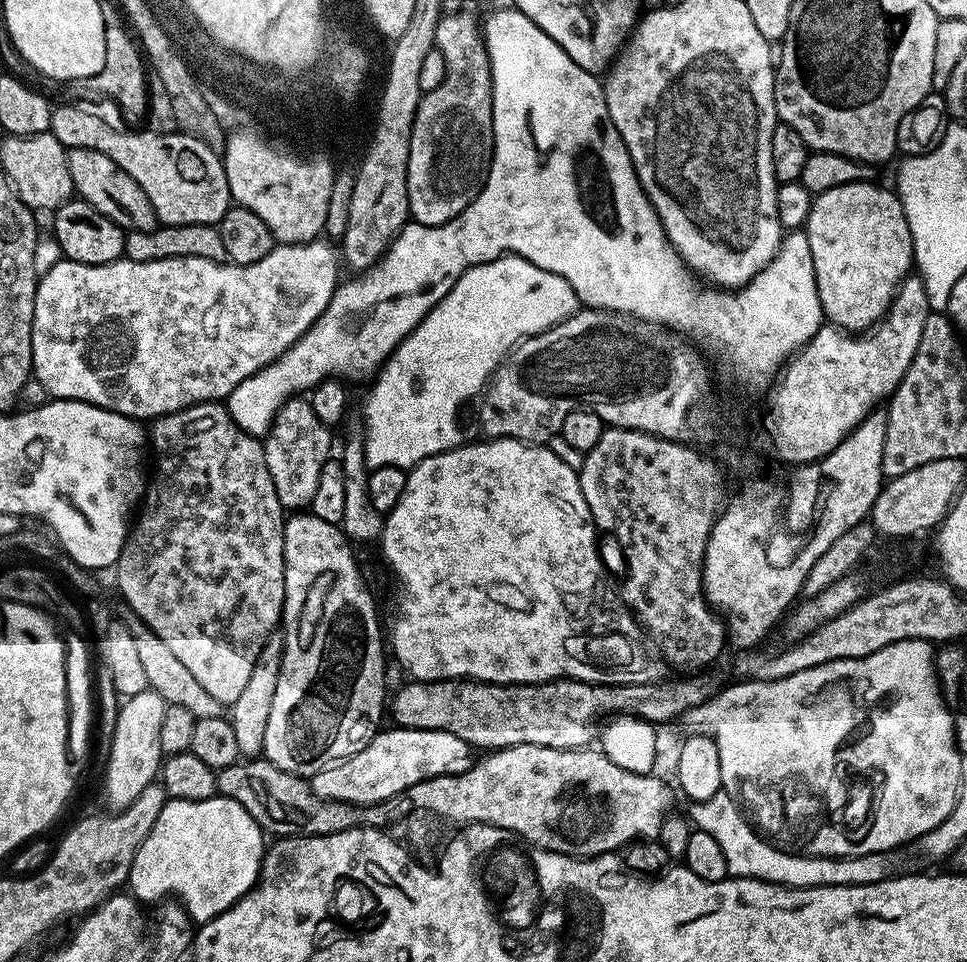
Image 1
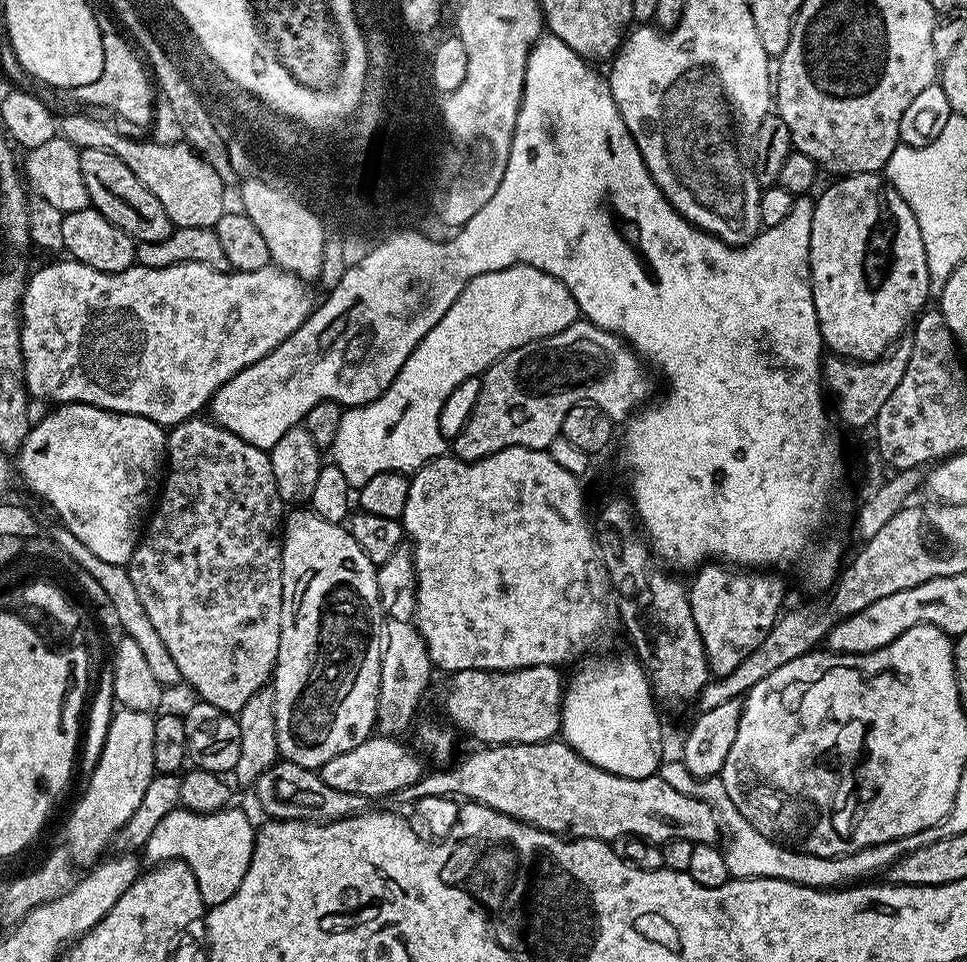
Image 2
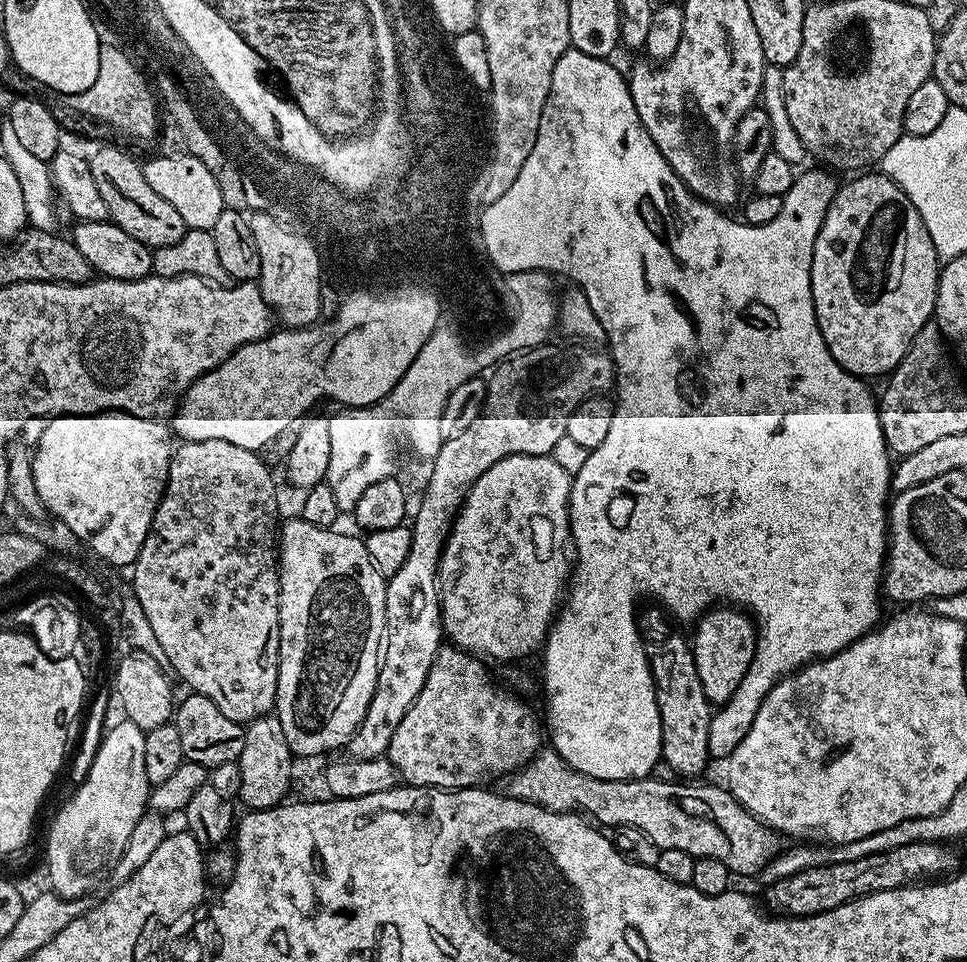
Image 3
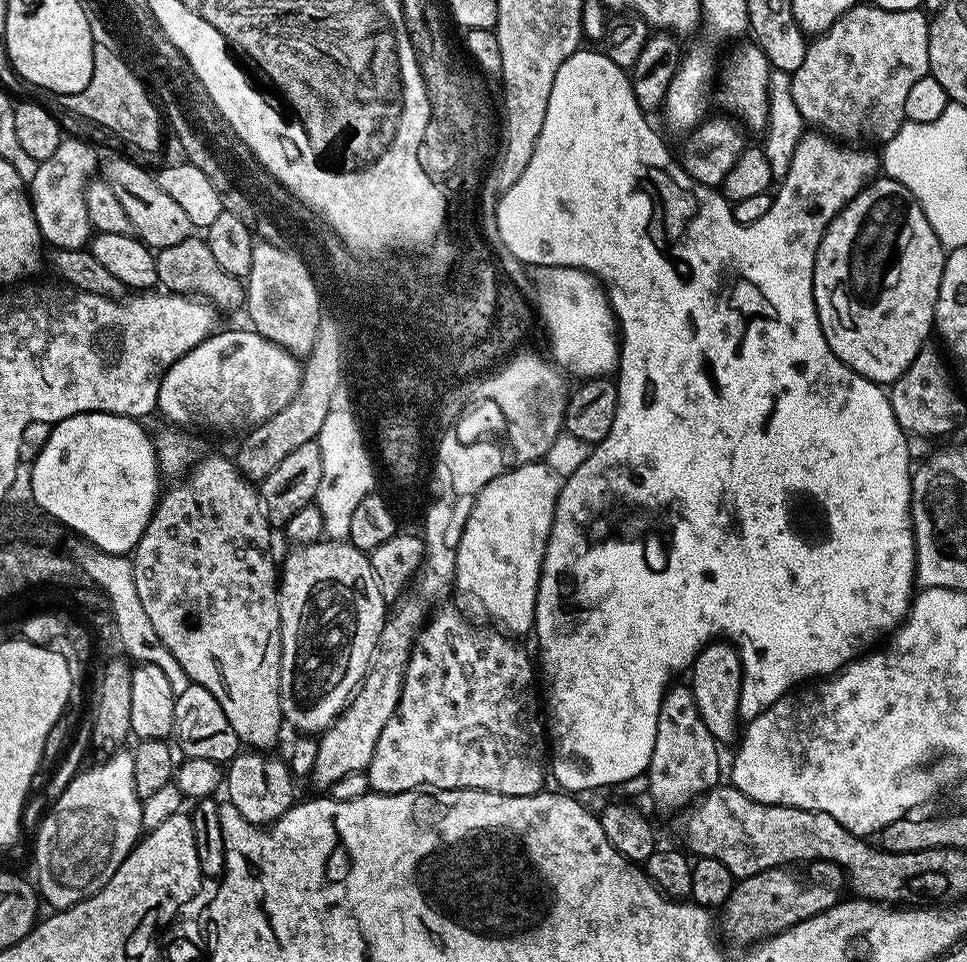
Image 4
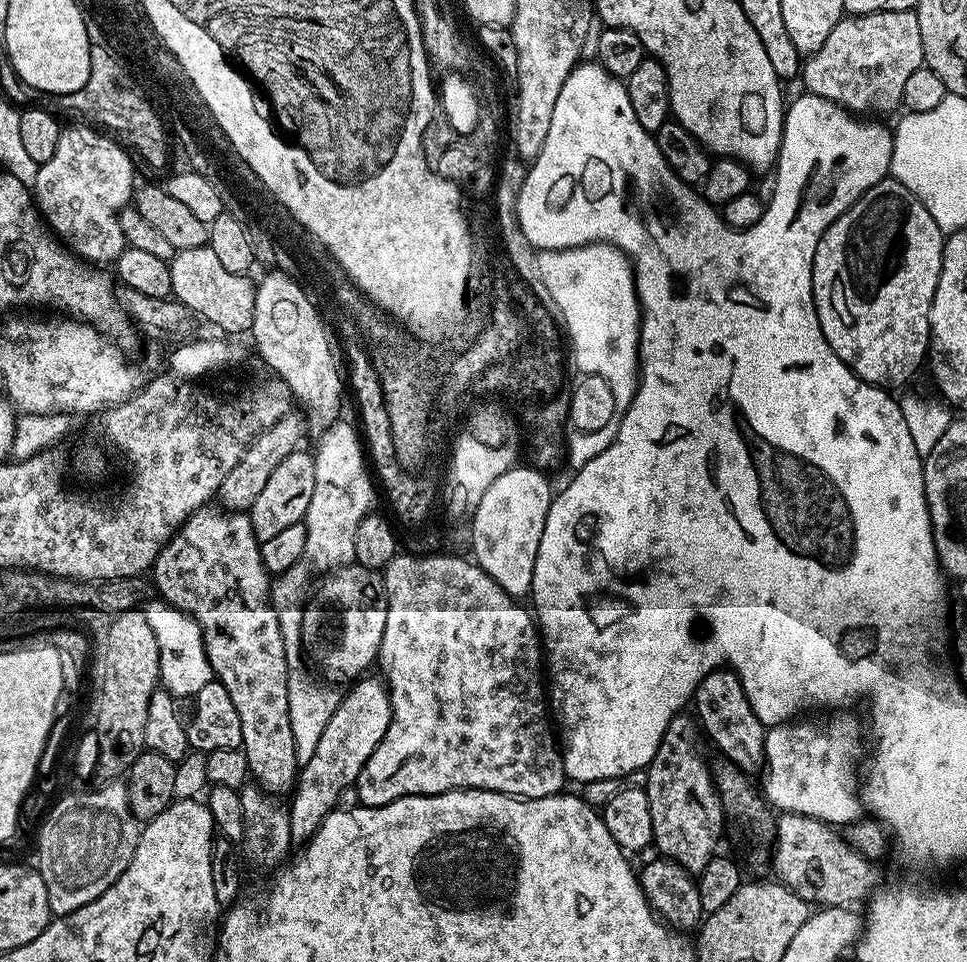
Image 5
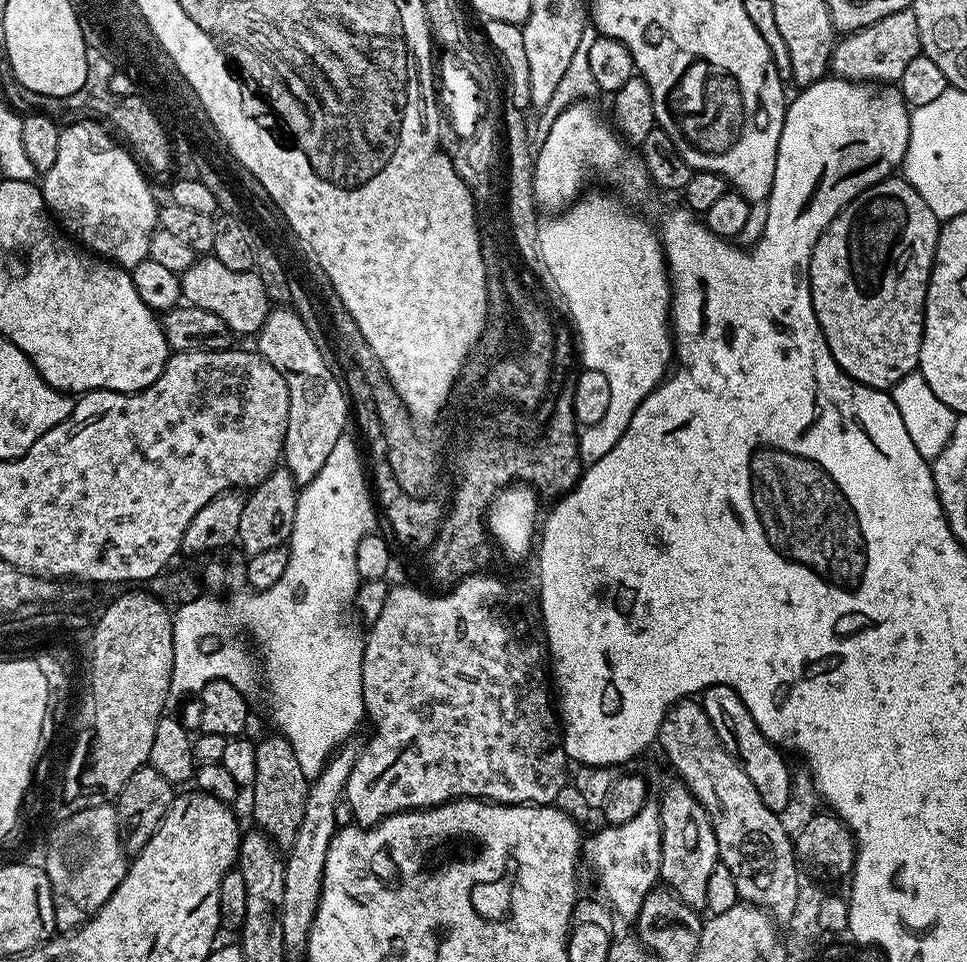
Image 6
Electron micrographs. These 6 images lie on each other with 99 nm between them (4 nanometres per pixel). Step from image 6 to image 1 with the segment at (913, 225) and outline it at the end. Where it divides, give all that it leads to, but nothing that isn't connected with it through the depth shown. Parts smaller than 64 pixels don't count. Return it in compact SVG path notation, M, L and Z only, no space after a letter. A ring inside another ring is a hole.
M876 182L834 186L834 190L826 190L813 199L806 231L825 321L853 334L875 326L888 313L897 290L914 268L912 235L899 196L891 187L879 188Z

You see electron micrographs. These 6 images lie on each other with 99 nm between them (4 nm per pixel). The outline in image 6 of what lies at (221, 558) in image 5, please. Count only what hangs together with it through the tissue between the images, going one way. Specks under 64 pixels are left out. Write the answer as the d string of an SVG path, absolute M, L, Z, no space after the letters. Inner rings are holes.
M271 734L264 741L256 744L258 770L254 782L250 785L252 792L252 816L256 819L255 827L267 834L276 847L288 850L298 838L298 828L302 826L302 816L306 814L306 798L310 781L298 767L296 751L284 736Z

